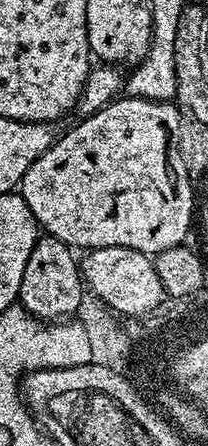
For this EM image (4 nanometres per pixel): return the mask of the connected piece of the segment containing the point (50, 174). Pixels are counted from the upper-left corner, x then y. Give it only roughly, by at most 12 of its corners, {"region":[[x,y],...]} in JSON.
{"region":[[116,97],[18,193],[73,249],[187,240],[180,108]]}

